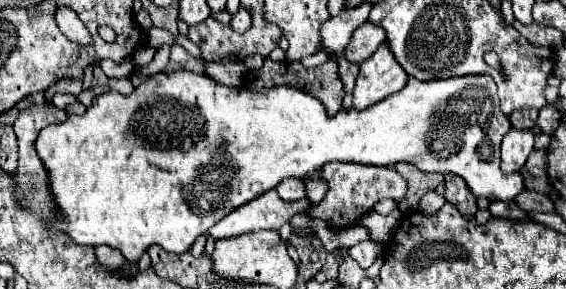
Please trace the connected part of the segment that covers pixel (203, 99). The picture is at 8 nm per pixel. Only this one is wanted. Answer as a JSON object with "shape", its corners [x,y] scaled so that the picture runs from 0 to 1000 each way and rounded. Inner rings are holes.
{"shape":[[[309,246],[309,253],[277,253],[267,260],[256,287],[235,308],[231,329],[214,329],[207,315],[189,315],[182,329],[171,329],[164,343],[164,363],[147,398],[122,398],[111,426],[83,433],[69,474],[65,474],[65,529],[76,550],[80,578],[87,578],[90,606],[90,661],[97,675],[97,702],[104,709],[104,730],[115,744],[115,765],[104,772],[104,792],[125,813],[125,827],[140,848],[193,848],[210,862],[228,910],[246,903],[249,875],[263,862],[270,841],[284,848],[299,875],[327,875],[337,862],[341,834],[352,813],[366,813],[366,799],[398,744],[426,716],[429,702],[440,702],[443,689],[486,654],[500,619],[507,612],[528,612],[546,619],[560,606],[574,564],[585,557],[620,557],[620,564],[641,564],[641,571],[698,571],[705,557],[730,564],[744,592],[754,599],[804,599],[818,612],[836,661],[839,682],[860,682],[875,696],[906,696],[920,661],[928,661],[928,612],[924,599],[889,599],[885,592],[885,543],[882,543],[882,502],[889,467],[903,446],[899,412],[882,377],[882,336],[878,336],[878,294],[864,260],[825,260],[811,273],[769,273],[769,280],[737,280],[723,273],[723,287],[712,301],[712,315],[701,315],[698,329],[631,384],[602,377],[595,398],[581,398],[578,377],[564,343],[546,329],[542,315],[521,308],[521,301],[475,301],[465,315],[447,315],[433,301],[401,301],[366,260],[352,260],[341,246]]]}

